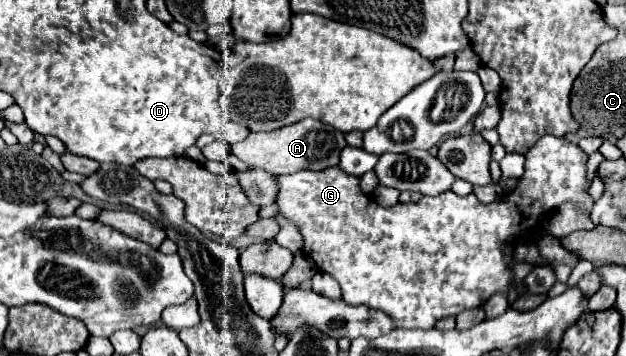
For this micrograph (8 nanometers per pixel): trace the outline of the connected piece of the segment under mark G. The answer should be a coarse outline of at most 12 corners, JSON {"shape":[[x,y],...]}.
{"shape":[[544,135],[492,203],[382,207],[340,167],[276,205],[350,305],[432,329],[526,295],[526,239],[590,211],[588,155]]}

